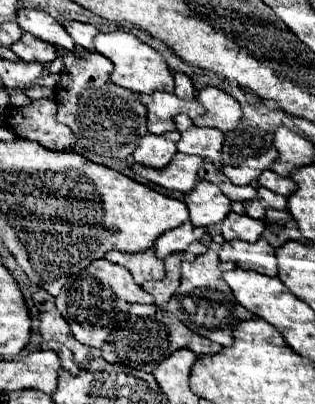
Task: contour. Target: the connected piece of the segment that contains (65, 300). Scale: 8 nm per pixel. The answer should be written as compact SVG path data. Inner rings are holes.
M98 259L92 265L88 265L84 271L78 271L64 283L60 295L56 297L56 309L60 315L70 323L72 335L88 347L100 349L106 341L108 333L114 327L114 319L118 313L126 313L132 303L152 303L152 295L142 291L140 285L134 283L130 271L124 267L118 267L106 259Z

